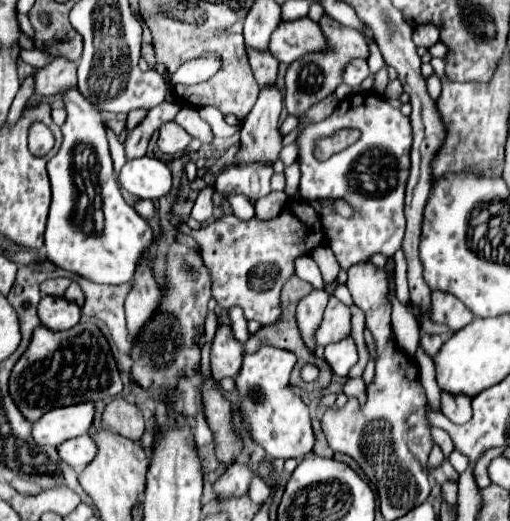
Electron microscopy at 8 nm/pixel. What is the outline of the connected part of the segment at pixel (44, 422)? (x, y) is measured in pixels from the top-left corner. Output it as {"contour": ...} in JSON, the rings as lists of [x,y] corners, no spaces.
{"contour":[[[94,403],[58,407],[40,417],[32,427],[32,437],[38,445],[58,447],[60,443],[84,435],[94,421]]]}

